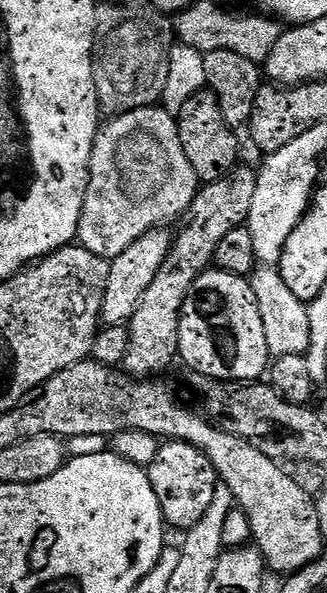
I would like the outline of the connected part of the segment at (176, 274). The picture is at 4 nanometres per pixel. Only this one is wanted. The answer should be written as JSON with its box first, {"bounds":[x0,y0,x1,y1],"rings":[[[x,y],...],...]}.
{"bounds":[123,167,257,379],"rings":[[[238,167],[223,179],[210,181],[198,188],[197,196],[194,197],[192,205],[187,210],[187,216],[184,218],[185,226],[179,231],[176,230],[173,246],[169,249],[163,267],[159,267],[159,275],[155,275],[155,279],[151,279],[151,285],[147,287],[147,291],[143,291],[143,299],[139,299],[139,303],[133,308],[132,317],[127,322],[129,340],[125,342],[123,369],[128,376],[147,379],[161,375],[161,372],[172,363],[173,357],[175,361],[178,356],[177,344],[179,343],[179,323],[183,303],[187,299],[195,279],[199,279],[199,275],[214,264],[219,243],[235,228],[246,224],[248,211],[251,210],[251,199],[255,194],[256,179],[257,174],[253,169]]]}

